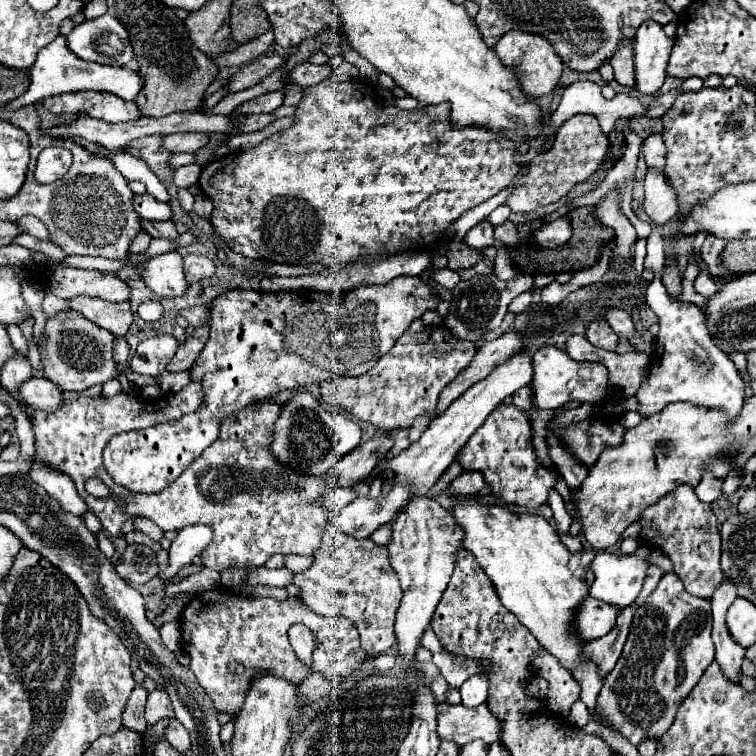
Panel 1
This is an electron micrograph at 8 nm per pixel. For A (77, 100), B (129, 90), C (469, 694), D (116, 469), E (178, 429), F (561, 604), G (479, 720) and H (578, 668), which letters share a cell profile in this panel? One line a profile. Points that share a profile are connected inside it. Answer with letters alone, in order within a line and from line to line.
A
B
C
D E
F H
G

